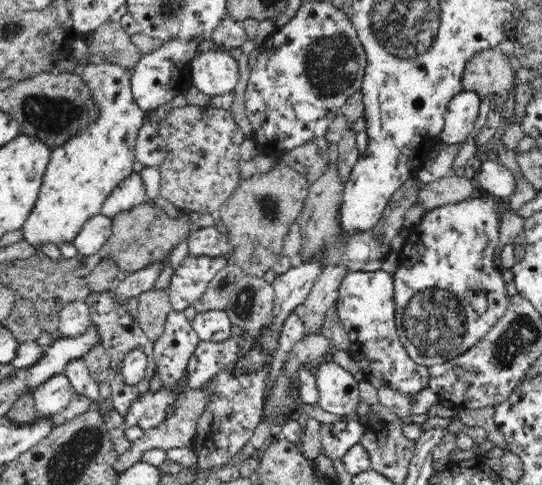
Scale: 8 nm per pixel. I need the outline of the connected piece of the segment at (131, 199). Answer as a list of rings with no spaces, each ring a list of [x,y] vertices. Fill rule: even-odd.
[[[132,172],[128,178],[118,184],[104,201],[101,214],[111,219],[112,216],[132,210],[134,206],[138,206],[146,200],[145,184],[142,177],[138,173]]]

